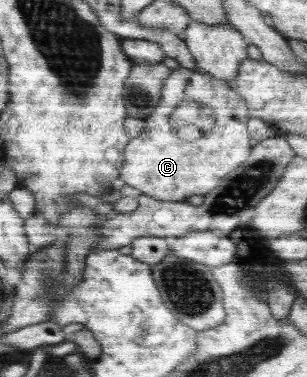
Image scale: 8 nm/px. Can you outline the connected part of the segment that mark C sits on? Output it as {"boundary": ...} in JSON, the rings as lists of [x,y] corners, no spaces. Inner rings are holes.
{"boundary":[[[180,65],[172,68],[172,72],[166,78],[162,88],[162,97],[152,109],[151,114],[144,119],[144,130],[140,135],[131,139],[124,147],[124,165],[120,171],[119,181],[123,185],[134,187],[141,194],[148,195],[160,202],[183,202],[190,196],[208,194],[212,191],[222,177],[226,177],[230,171],[236,169],[246,162],[250,156],[250,136],[247,130],[247,113],[244,99],[240,99],[239,92],[232,89],[228,83],[222,79],[214,79],[208,73],[198,72],[196,69],[186,69]],[[187,101],[197,101],[202,105],[213,109],[215,124],[207,134],[200,135],[199,139],[184,141],[180,135],[168,123],[172,111]]]}

